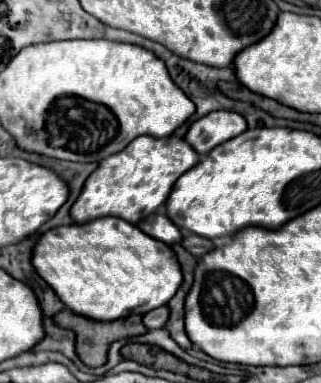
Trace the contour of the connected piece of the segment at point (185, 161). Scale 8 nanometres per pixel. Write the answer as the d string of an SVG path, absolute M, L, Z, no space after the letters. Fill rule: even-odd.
M176 136L134 138L124 150L120 150L120 154L104 158L104 162L100 162L98 168L86 178L80 196L70 208L70 218L76 224L84 224L92 218L120 216L122 220L136 224L140 218L152 214L158 206L162 206L174 182L196 164L198 154L182 138Z

